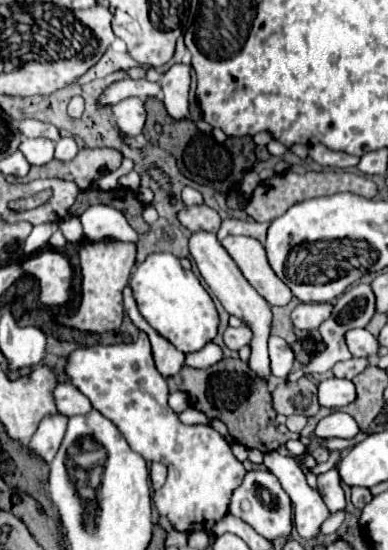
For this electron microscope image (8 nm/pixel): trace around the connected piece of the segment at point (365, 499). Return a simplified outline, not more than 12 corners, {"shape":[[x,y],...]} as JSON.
{"shape":[[352,486],[352,502],[364,508],[372,500],[368,488]]}

